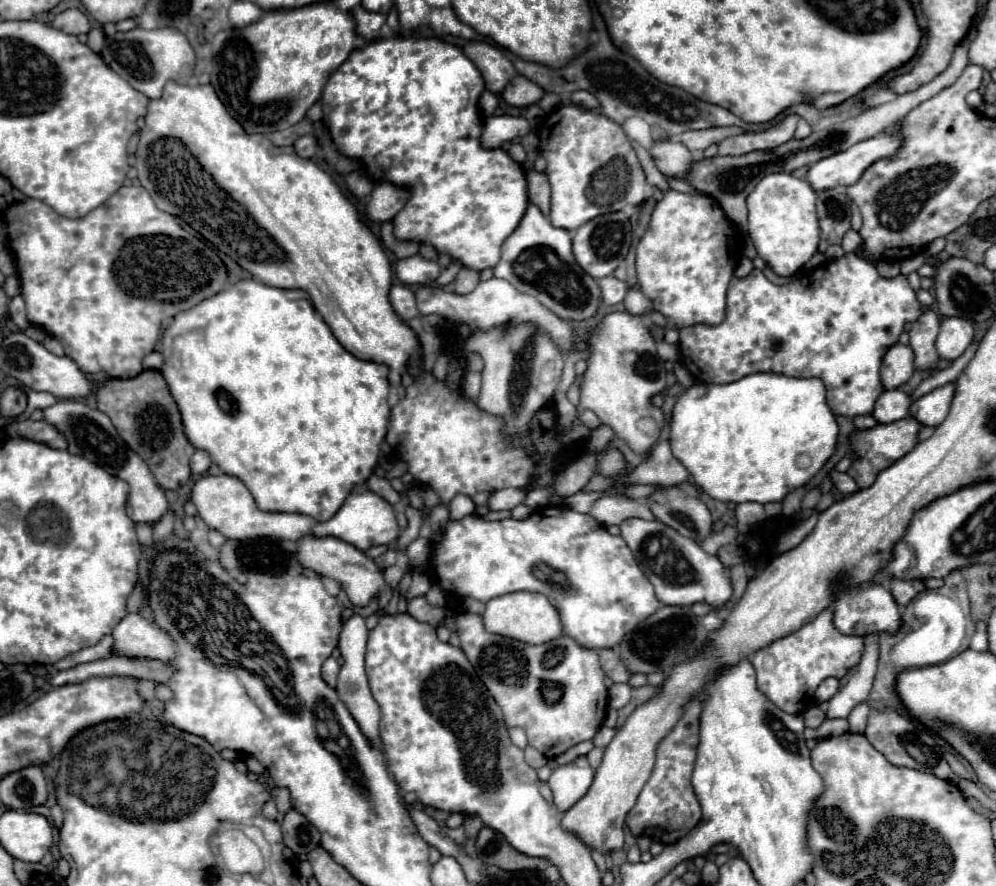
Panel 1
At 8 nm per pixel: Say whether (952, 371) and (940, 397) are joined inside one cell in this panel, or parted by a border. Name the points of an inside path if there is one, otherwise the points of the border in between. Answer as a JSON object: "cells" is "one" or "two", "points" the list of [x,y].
{"cells":"two","points":[[914,399],[920,398],[921,396],[928,394],[929,392],[931,392],[931,390],[939,388],[939,386],[955,383]]}

